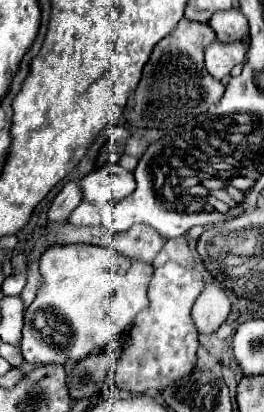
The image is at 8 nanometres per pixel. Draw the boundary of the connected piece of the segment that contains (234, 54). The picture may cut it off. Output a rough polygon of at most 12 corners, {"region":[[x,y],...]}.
{"region":[[244,41],[206,47],[206,69],[214,79],[230,75],[246,59]]}

